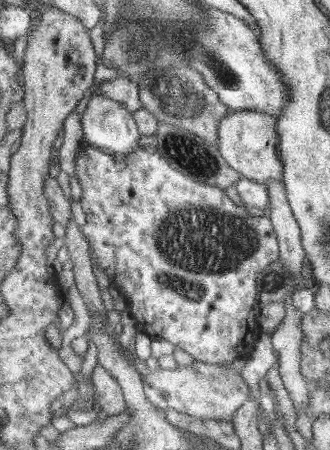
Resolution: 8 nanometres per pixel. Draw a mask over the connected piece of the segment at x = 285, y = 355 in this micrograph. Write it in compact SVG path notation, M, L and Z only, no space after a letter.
M293 294L285 298L287 316L284 322L272 334L272 344L279 353L279 370L286 390L289 390L291 399L295 403L298 415L305 405L309 405L309 388L307 380L301 374L301 355L303 330L301 321L303 315L293 302Z

